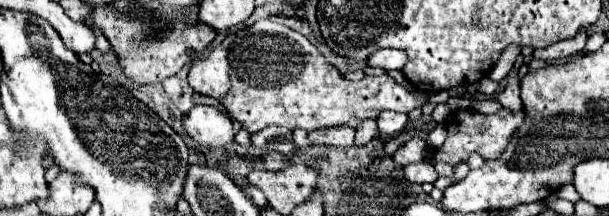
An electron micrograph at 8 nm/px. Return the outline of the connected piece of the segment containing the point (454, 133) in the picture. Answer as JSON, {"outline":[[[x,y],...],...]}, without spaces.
{"outline":[[[501,108],[497,114],[481,114],[475,110],[455,110],[445,118],[447,138],[441,148],[431,150],[431,158],[453,166],[453,164],[465,162],[473,152],[477,152],[485,160],[495,160],[503,154],[503,150],[507,148],[509,140],[513,138],[515,130],[523,124],[523,120],[525,120],[523,112],[513,114],[513,112],[507,112],[505,108]]]}

